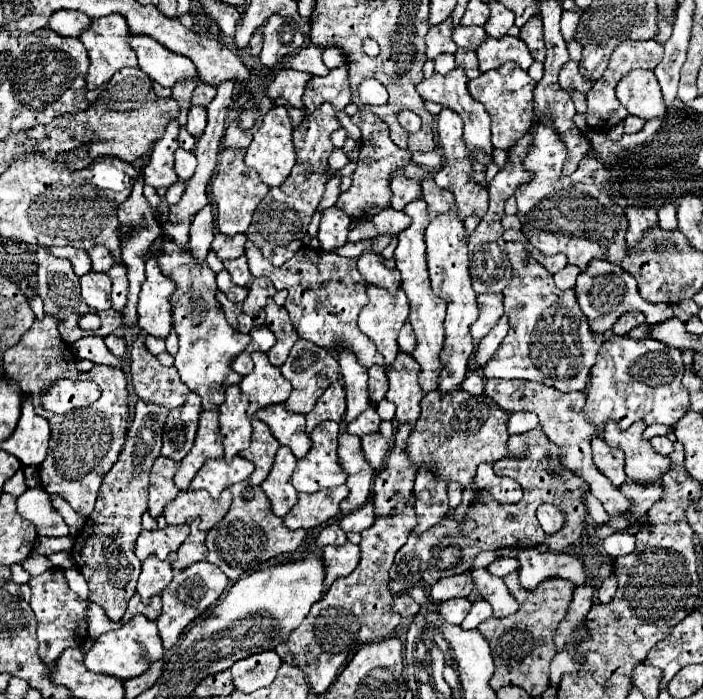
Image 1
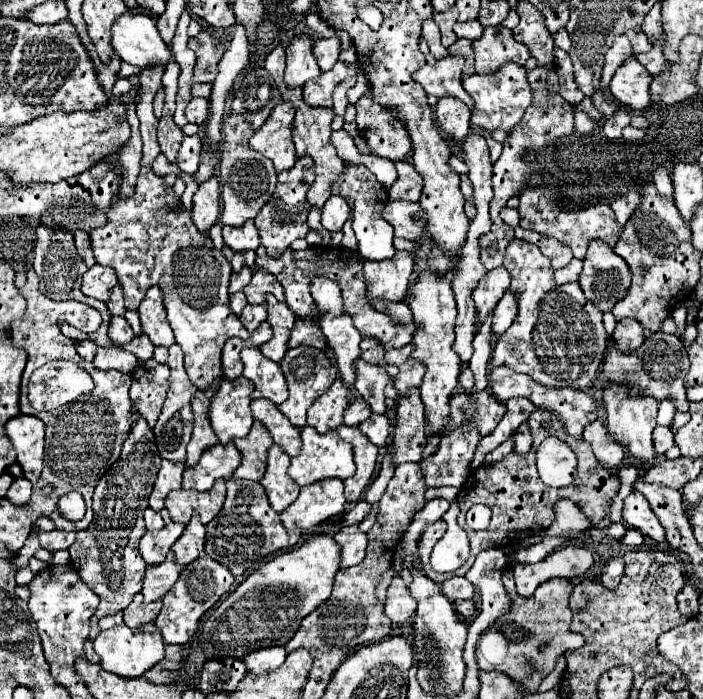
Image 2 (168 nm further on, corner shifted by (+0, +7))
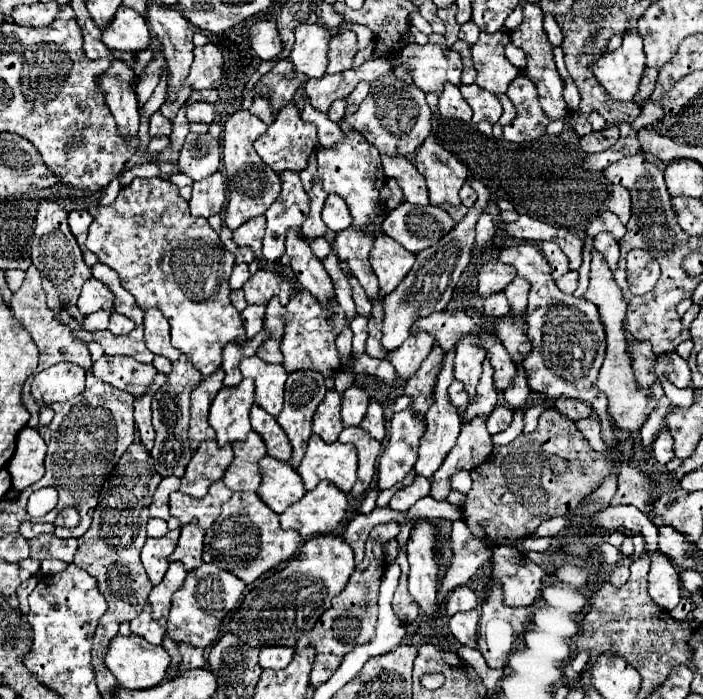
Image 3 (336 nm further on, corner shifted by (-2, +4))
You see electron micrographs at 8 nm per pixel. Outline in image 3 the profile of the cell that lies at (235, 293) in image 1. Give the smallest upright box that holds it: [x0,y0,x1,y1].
[230,264,250,290]

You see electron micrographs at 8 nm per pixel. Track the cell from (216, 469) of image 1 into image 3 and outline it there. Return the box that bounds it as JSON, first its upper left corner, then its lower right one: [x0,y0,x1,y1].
[180,440,234,498]

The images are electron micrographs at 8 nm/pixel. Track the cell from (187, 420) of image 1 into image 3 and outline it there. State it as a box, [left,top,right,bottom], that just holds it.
[152,354,202,476]

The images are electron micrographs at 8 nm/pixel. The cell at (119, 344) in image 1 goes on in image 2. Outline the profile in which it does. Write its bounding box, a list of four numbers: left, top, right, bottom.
[108,317,134,345]

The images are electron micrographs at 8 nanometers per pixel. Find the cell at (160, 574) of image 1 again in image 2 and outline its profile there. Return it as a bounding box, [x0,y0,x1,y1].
[142,559,184,603]

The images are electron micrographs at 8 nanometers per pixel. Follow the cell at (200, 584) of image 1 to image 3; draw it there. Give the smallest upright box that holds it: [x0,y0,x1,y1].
[166,564,246,648]

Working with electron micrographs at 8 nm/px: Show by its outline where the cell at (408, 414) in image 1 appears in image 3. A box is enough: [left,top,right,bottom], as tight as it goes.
[388,332,434,380]

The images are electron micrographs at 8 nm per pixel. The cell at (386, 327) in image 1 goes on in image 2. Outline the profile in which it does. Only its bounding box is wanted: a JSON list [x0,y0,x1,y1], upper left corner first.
[364,251,414,301]

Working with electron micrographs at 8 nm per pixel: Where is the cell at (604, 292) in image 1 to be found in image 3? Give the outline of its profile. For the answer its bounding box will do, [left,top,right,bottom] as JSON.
[594,232,618,272]

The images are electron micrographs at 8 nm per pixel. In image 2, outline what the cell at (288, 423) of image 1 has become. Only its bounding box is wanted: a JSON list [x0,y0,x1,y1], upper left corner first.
[250,399,302,457]

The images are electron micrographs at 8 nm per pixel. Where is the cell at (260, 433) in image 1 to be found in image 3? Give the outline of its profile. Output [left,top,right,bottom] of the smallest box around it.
[222,432,266,492]

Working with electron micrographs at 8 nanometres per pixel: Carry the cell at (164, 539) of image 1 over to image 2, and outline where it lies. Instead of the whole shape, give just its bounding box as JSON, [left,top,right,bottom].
[140,523,184,565]

